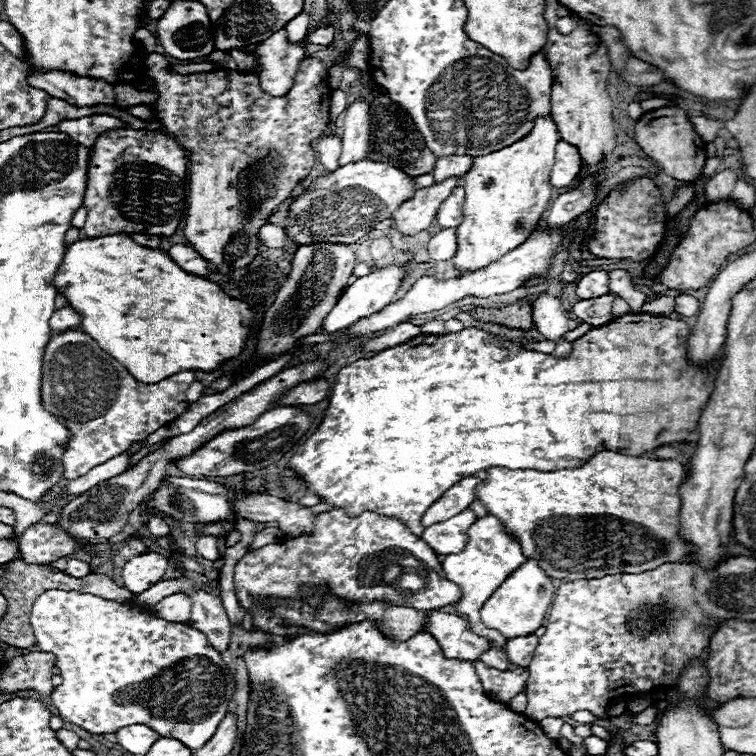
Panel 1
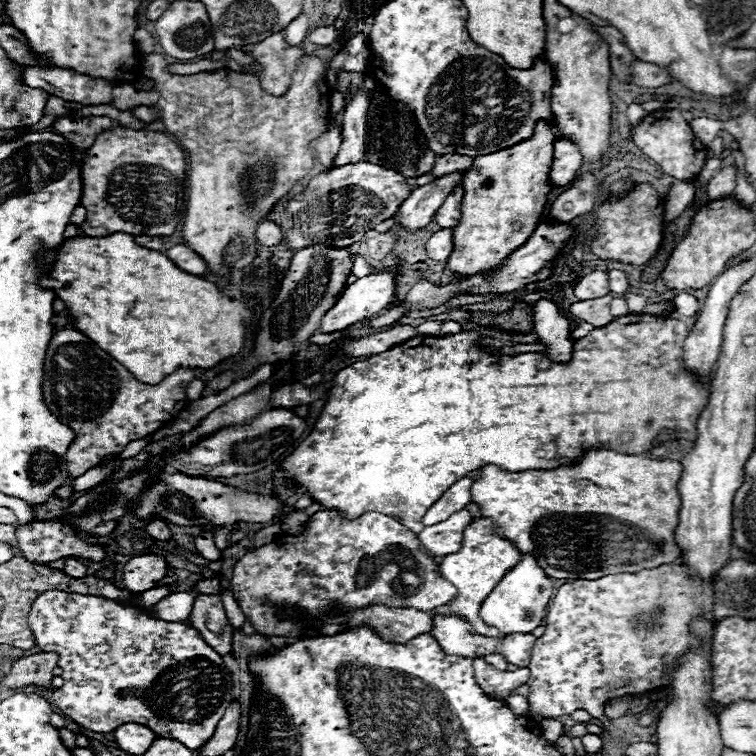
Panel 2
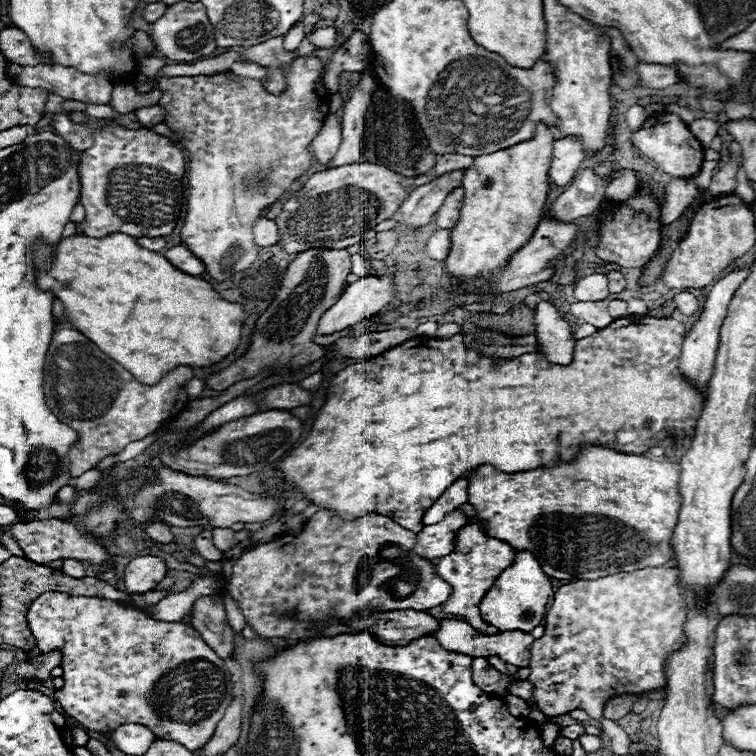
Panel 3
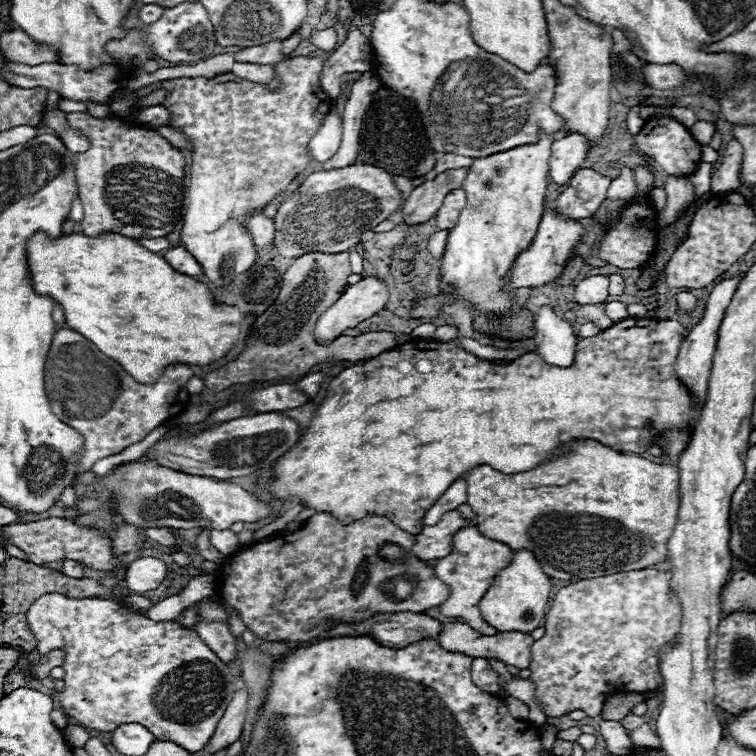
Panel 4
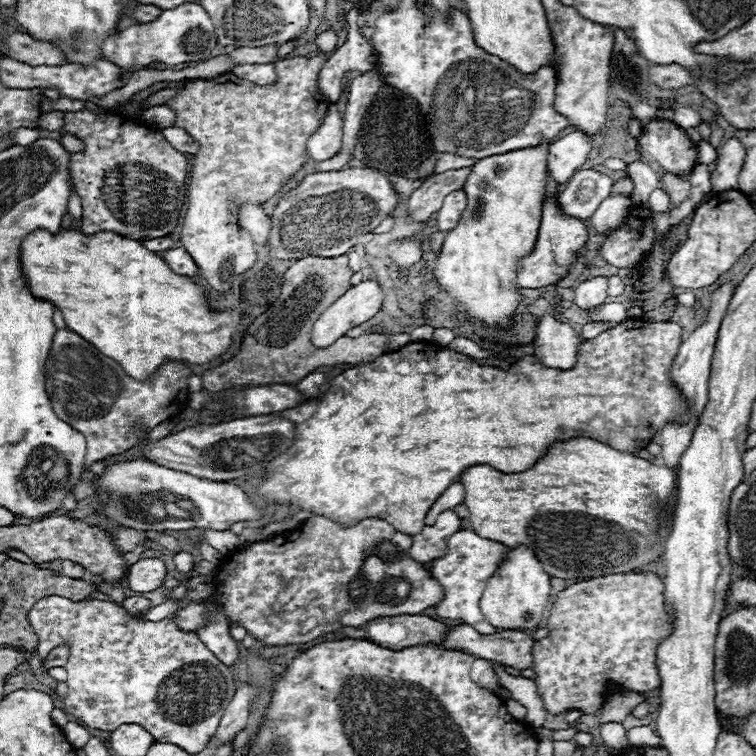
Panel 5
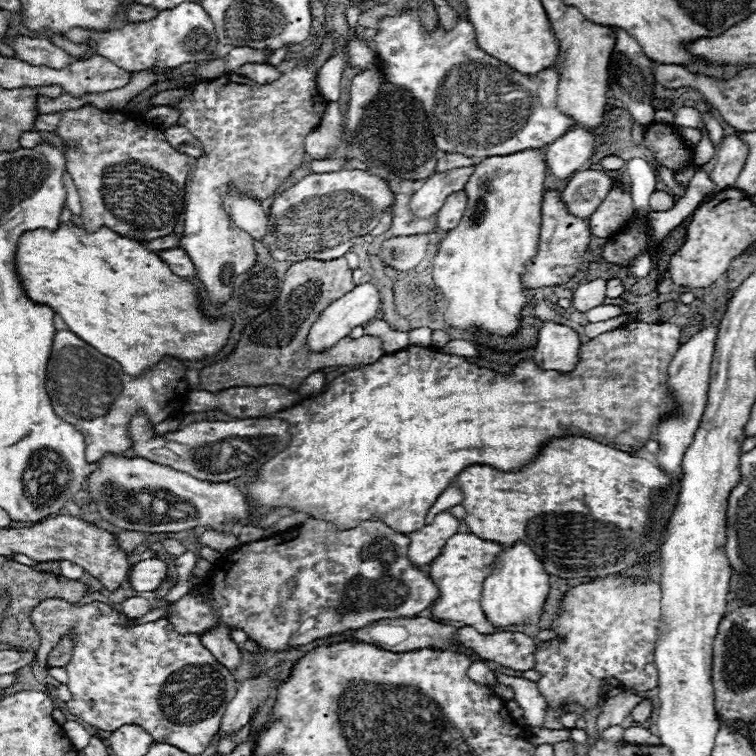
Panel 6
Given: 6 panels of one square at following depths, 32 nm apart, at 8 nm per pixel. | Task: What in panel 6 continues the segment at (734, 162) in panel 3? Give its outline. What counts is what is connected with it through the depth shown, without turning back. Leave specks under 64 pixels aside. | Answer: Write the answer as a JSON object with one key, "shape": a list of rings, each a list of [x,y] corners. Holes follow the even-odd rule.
{"shape":[[[726,136],[716,148],[716,166],[710,174],[710,180],[716,184],[716,190],[728,190],[736,186],[736,178],[746,162],[748,146],[736,136]]]}

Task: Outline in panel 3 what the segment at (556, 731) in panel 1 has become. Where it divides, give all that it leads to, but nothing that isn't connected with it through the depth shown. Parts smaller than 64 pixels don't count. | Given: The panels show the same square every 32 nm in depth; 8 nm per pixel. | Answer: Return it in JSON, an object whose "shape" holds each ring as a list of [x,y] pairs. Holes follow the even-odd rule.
{"shape":[[[546,720],[546,722],[540,724],[540,728],[542,728],[542,740],[546,742],[546,746],[554,746],[556,738],[560,736],[560,724]]]}

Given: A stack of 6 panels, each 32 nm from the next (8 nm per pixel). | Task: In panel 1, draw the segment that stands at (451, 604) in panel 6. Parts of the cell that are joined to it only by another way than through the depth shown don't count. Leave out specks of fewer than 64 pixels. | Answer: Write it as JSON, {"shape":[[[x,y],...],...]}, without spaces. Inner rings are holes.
{"shape":[[[484,516],[478,518],[474,522],[474,526],[470,526],[468,530],[468,544],[462,552],[458,554],[448,554],[442,560],[442,568],[446,578],[450,578],[452,582],[458,582],[458,586],[462,586],[462,600],[458,604],[454,604],[454,608],[464,614],[464,618],[470,622],[474,634],[486,638],[492,642],[492,648],[486,650],[480,660],[488,666],[488,668],[498,668],[498,670],[506,670],[508,668],[508,656],[504,652],[504,638],[502,634],[498,634],[498,630],[488,630],[486,626],[482,626],[480,622],[480,608],[484,606],[484,602],[492,596],[492,592],[518,568],[526,562],[526,556],[522,554],[522,548],[518,544],[518,540],[510,534],[506,534],[502,522],[496,516]]]}

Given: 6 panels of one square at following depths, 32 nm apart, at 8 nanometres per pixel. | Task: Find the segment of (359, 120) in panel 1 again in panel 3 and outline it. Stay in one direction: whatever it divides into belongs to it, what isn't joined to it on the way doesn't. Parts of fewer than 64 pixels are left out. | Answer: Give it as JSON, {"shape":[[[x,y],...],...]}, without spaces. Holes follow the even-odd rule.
{"shape":[[[364,72],[360,84],[352,92],[350,100],[344,104],[342,112],[342,144],[338,154],[330,160],[326,168],[346,166],[346,162],[360,162],[362,146],[364,146],[364,116],[372,100],[372,92],[380,86],[380,82]]]}

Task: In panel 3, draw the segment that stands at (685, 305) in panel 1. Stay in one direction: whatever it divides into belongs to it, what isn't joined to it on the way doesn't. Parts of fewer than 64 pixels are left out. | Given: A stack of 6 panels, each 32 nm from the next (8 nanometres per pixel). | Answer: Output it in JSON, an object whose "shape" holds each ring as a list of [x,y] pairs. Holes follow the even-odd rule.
{"shape":[[[680,292],[680,294],[676,294],[674,302],[676,302],[678,312],[684,314],[684,316],[692,316],[692,314],[698,310],[698,300],[696,300],[692,294],[688,294],[688,292]]]}

